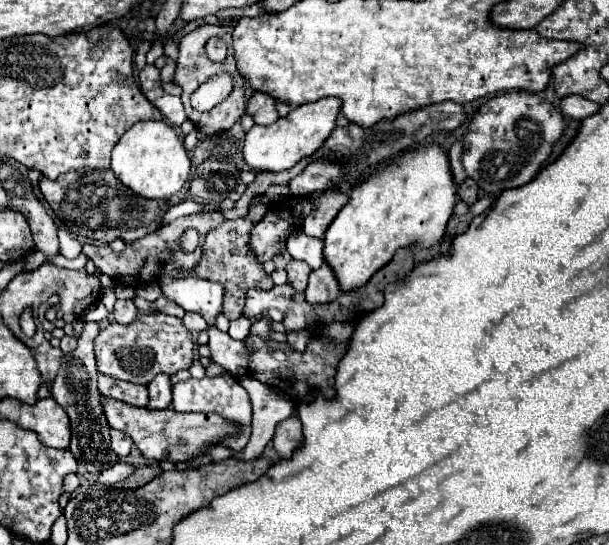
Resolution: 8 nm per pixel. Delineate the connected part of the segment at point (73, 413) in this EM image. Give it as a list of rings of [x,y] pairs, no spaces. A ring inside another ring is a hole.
[[[86,322],[82,336],[78,340],[78,348],[70,354],[64,354],[62,366],[52,382],[52,396],[54,400],[66,410],[70,422],[72,422],[72,442],[70,452],[78,460],[80,468],[92,474],[100,474],[106,468],[112,468],[120,458],[110,446],[110,426],[104,416],[104,402],[102,394],[98,392],[98,370],[96,370],[96,358],[94,358],[94,336],[98,334],[100,324],[98,322]]]

